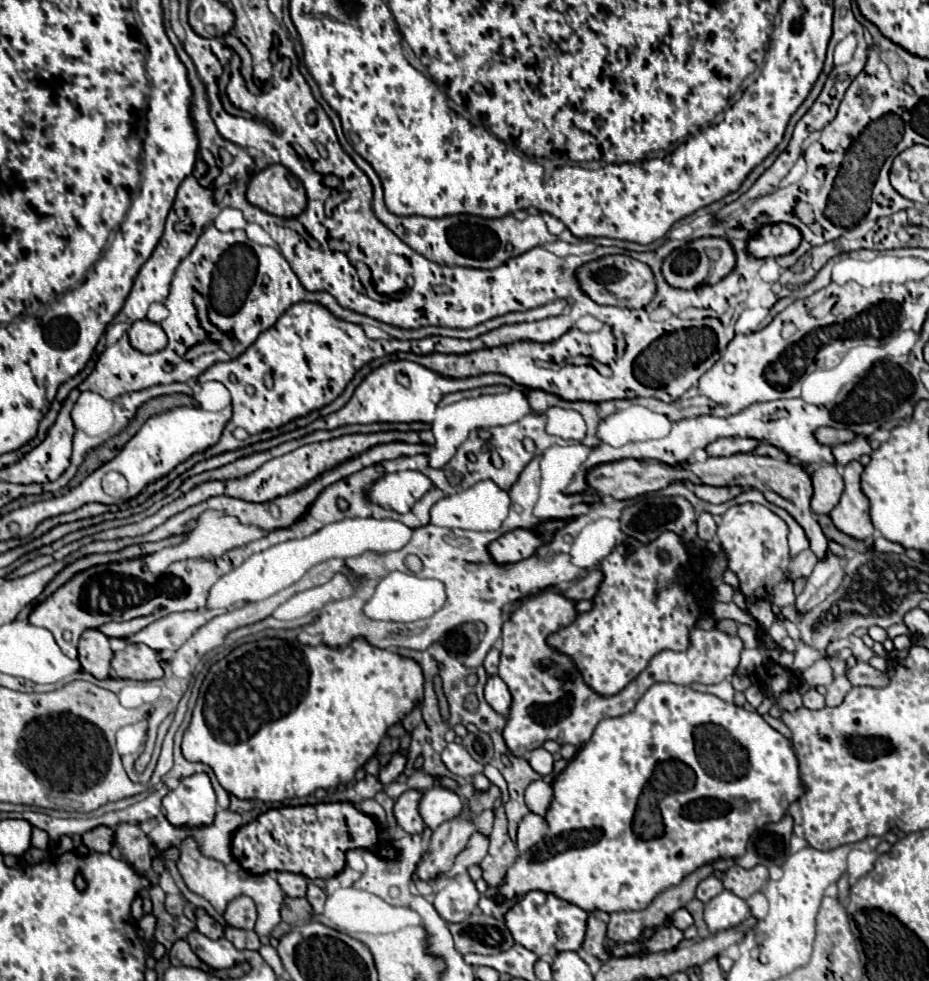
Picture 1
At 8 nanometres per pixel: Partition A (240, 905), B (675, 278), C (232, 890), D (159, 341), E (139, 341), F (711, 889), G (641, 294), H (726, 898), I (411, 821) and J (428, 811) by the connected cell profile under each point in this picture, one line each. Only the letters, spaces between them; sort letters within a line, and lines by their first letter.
A
B
C
D E
F
G
H
I
J

